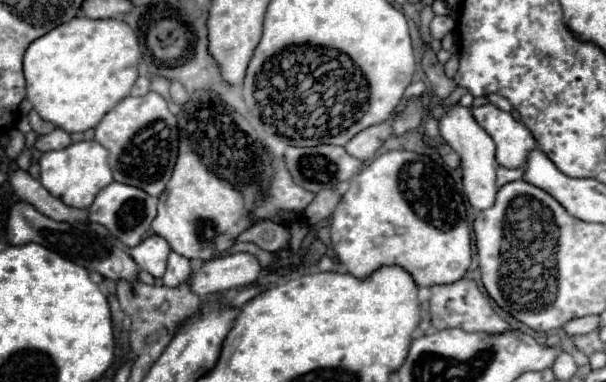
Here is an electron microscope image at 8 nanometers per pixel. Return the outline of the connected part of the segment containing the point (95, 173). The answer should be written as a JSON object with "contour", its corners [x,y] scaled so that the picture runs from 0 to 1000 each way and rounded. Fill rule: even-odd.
{"contour":[[[132,369],[132,374],[119,374],[99,395],[79,395],[66,411],[66,479],[96,521],[106,526],[106,537],[122,542],[122,547],[145,547],[149,526],[155,526],[155,505],[162,505],[162,495],[172,495],[178,479],[185,474],[185,448],[178,437],[178,401],[175,390],[158,374],[158,369]]]}

